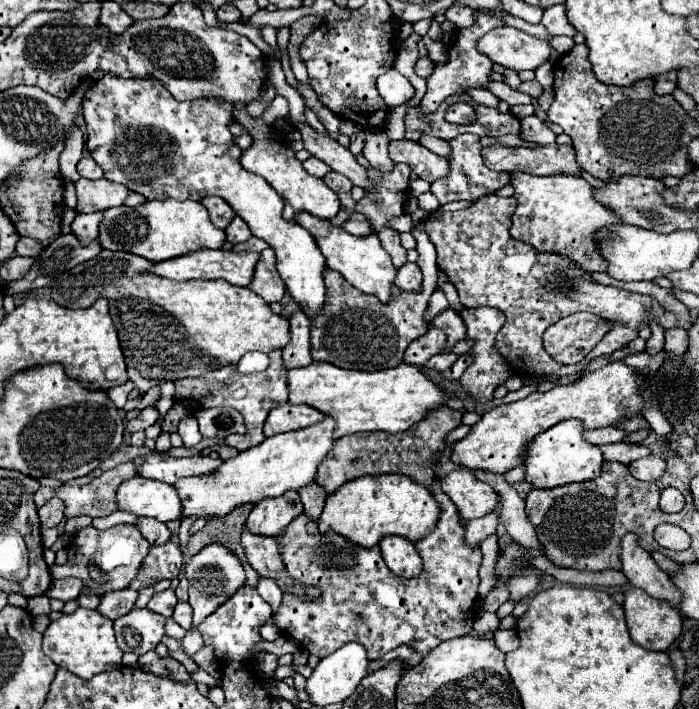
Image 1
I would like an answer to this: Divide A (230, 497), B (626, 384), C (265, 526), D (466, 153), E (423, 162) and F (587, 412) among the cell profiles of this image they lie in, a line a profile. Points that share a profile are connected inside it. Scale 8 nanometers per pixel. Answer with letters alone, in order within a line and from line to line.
A
B F
C
D
E

